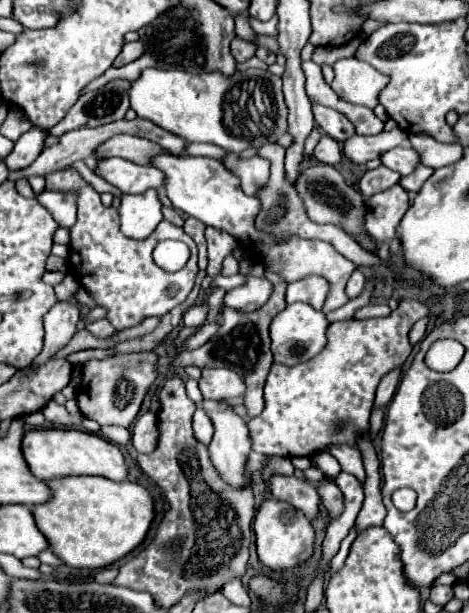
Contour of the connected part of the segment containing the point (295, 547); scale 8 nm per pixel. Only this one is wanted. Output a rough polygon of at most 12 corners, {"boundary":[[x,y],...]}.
{"boundary":[[276,498],[256,510],[258,556],[272,572],[312,556],[312,524]]}

